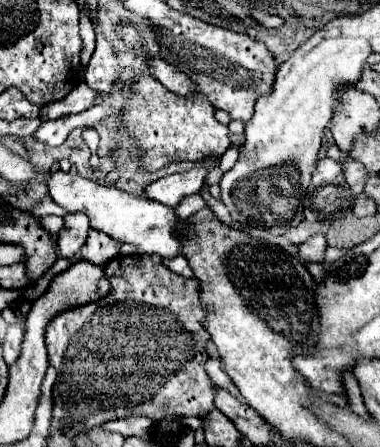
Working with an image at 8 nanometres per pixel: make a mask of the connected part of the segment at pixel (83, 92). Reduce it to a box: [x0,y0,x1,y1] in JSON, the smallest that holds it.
[40,82,98,120]

